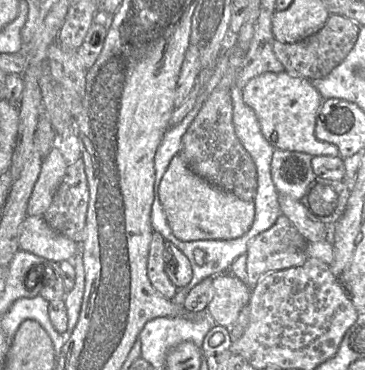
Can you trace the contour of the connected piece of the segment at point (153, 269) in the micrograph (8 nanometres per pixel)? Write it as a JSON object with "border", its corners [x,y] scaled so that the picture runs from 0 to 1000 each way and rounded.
{"border":[[[419,627],[405,692],[403,741],[422,781],[452,805],[468,811],[482,797],[488,778],[474,768],[452,732],[449,657],[449,641],[433,627]]]}

